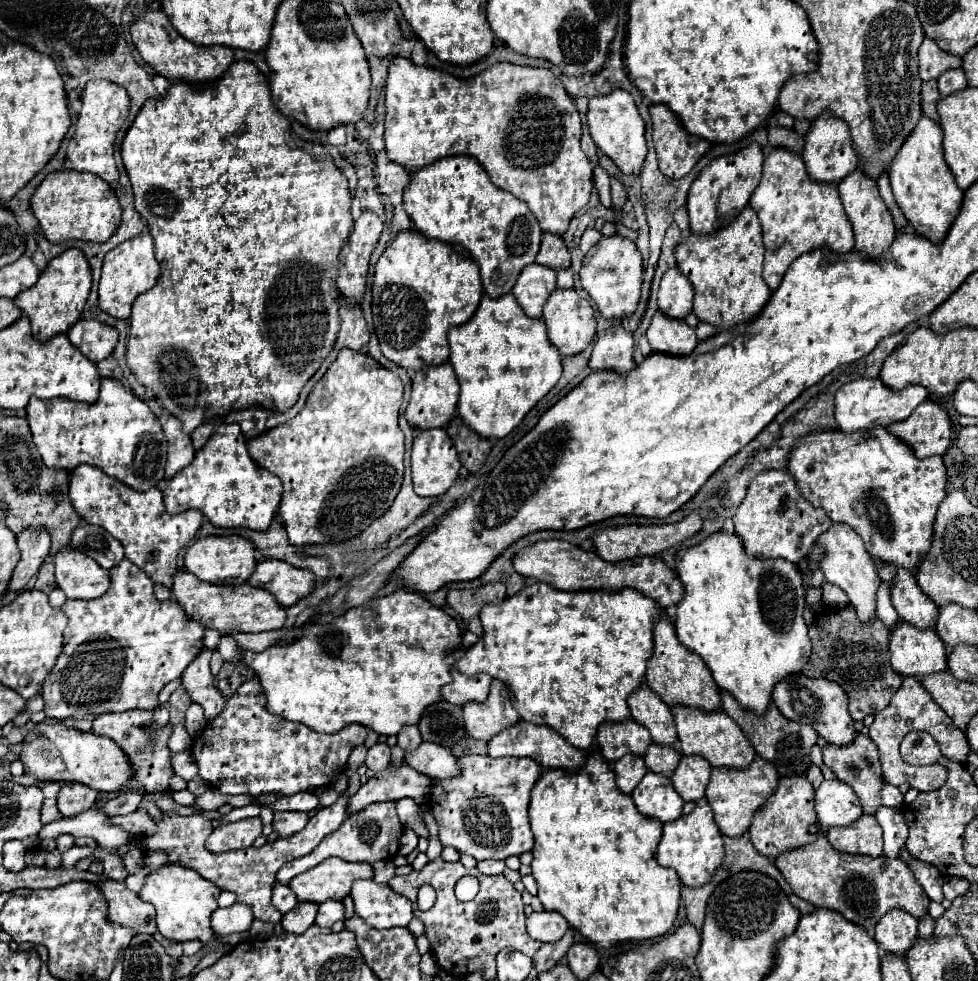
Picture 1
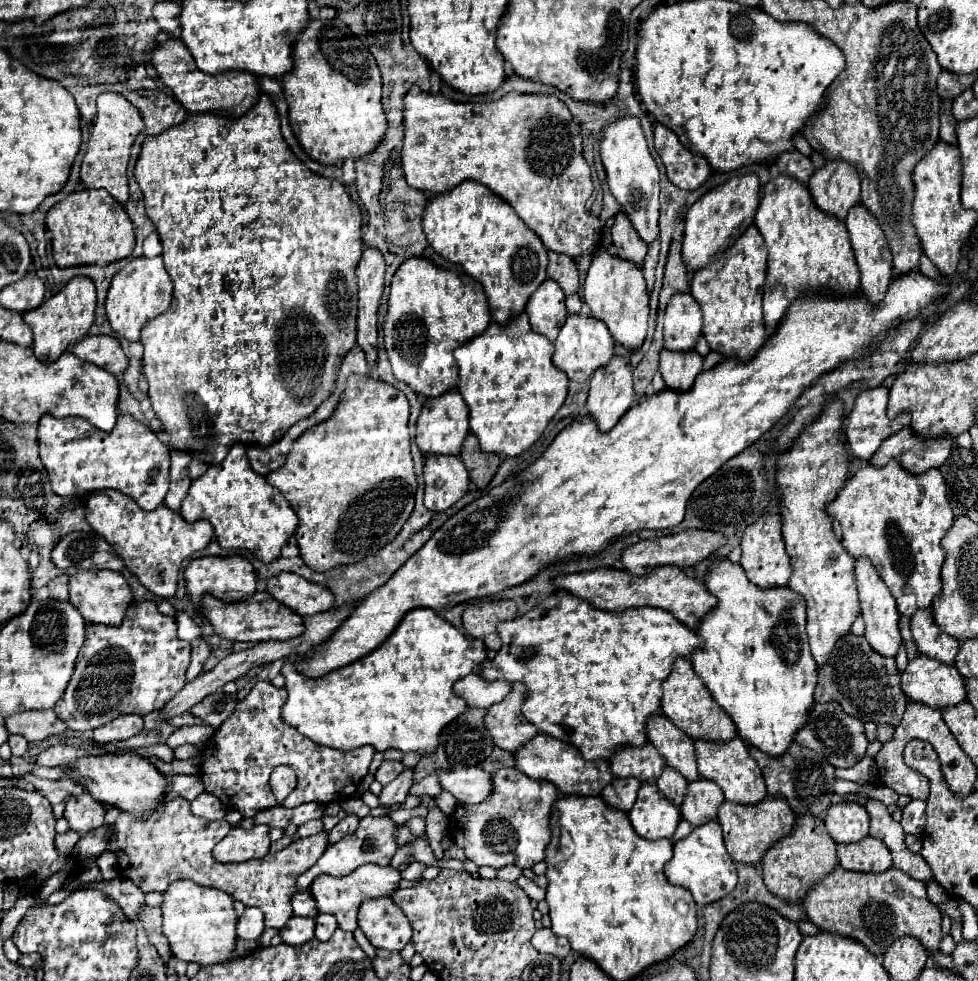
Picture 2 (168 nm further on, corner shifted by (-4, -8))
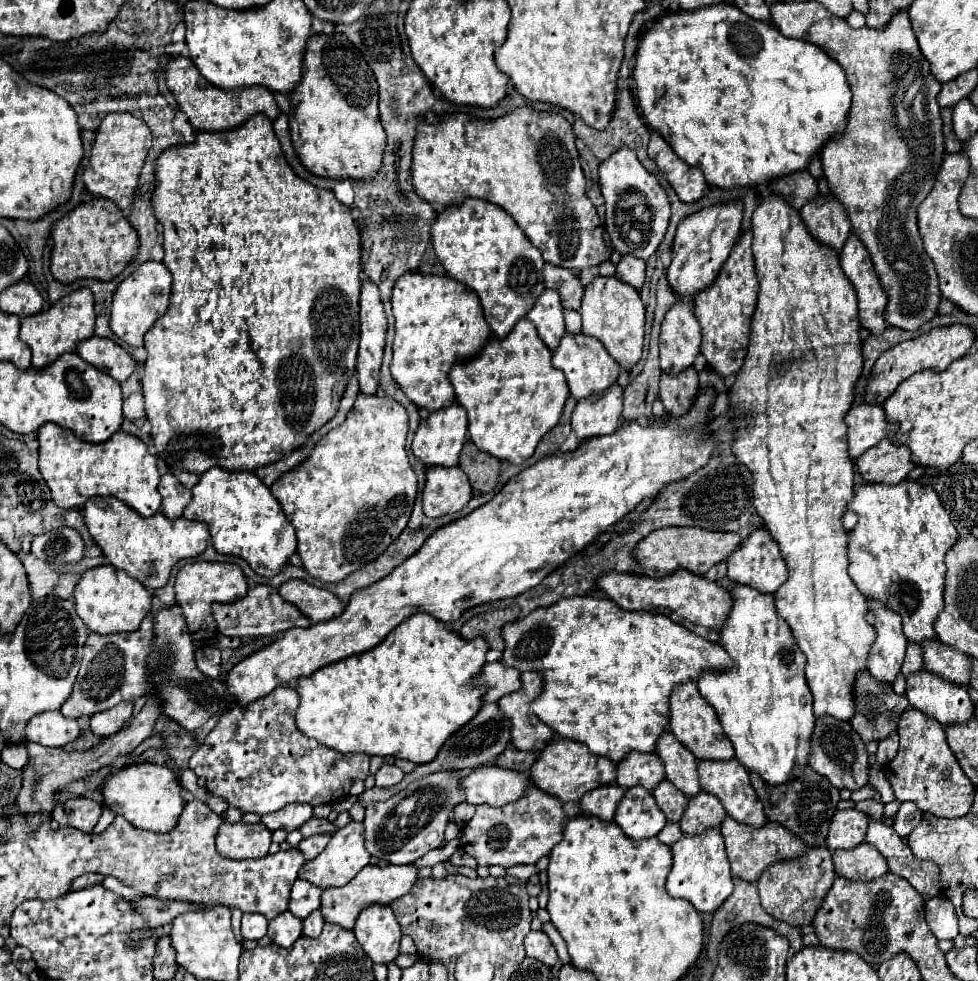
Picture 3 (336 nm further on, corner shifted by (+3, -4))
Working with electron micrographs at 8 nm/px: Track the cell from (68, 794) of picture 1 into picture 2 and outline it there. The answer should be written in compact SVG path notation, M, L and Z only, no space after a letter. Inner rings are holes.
M90 794L70 796L64 810L64 818L68 820L70 828L80 834L88 834L90 830L100 828L104 822L104 814L106 814L106 808Z

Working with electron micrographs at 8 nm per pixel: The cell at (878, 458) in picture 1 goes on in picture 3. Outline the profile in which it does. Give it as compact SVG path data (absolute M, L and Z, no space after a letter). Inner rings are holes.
M903 480L897 486L881 482L857 486L847 510L857 514L857 524L849 532L847 556L849 576L865 596L873 596L903 618L903 632L909 640L935 638L933 620L943 608L945 552L957 540L937 492L917 480Z

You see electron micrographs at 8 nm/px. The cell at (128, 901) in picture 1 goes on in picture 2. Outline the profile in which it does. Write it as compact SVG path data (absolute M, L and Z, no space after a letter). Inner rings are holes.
M144 906L142 914L140 914L140 922L144 924L150 942L156 946L160 958L164 960L164 964L168 964L168 960L172 958L172 950L170 944L166 940L166 936L162 934L162 910L160 908L152 908L152 906Z

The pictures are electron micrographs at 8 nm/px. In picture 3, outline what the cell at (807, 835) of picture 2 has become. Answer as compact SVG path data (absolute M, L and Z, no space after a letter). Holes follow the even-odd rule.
M813 846L807 848L805 854L799 858L769 864L759 876L757 888L761 904L771 916L775 916L777 920L785 920L787 924L801 926L801 924L811 924L817 908L821 906L821 900L825 898L827 890L833 884L833 878L835 878L835 868L829 848Z

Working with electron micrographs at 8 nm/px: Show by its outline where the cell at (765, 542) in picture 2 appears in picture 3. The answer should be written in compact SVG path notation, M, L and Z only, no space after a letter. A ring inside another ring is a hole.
M757 528L753 530L741 544L741 552L733 552L729 558L727 558L727 564L729 564L729 570L727 570L727 578L731 582L741 582L741 584L747 584L763 594L773 594L777 592L777 588L787 580L787 564L783 562L783 556L781 556L781 550L779 550L779 544L769 536L769 530L767 528Z

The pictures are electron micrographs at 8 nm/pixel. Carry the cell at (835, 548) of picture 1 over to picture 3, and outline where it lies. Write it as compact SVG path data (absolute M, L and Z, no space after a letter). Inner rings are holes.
M867 598L869 612L875 614L875 632L877 638L869 650L867 670L877 676L881 682L893 682L895 674L901 670L907 638L901 632L901 616L887 608L885 604L877 604L875 598Z

